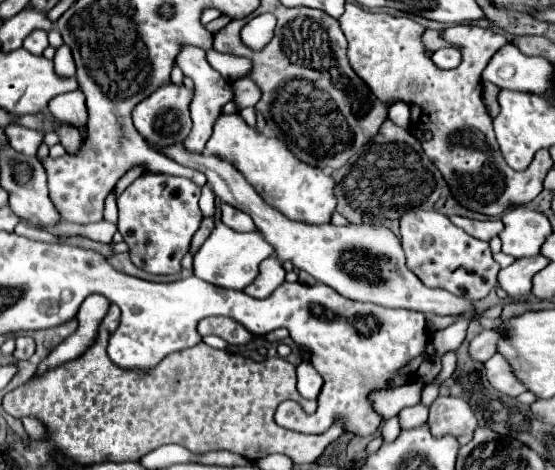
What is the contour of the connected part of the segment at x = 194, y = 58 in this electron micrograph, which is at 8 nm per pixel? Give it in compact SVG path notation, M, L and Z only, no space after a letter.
M180 46L180 52L176 56L176 66L184 72L184 76L192 78L194 80L194 86L196 86L196 92L194 92L194 98L190 102L190 116L192 116L192 132L190 136L184 140L184 148L188 152L196 152L200 154L204 150L204 144L208 142L210 134L212 134L212 126L216 122L216 118L220 116L220 108L232 100L232 88L230 88L230 82L226 82L208 62L206 62L206 56L204 56L204 50L198 48L198 46Z

